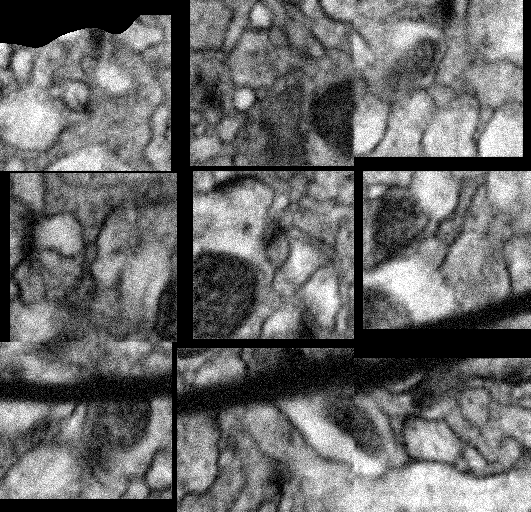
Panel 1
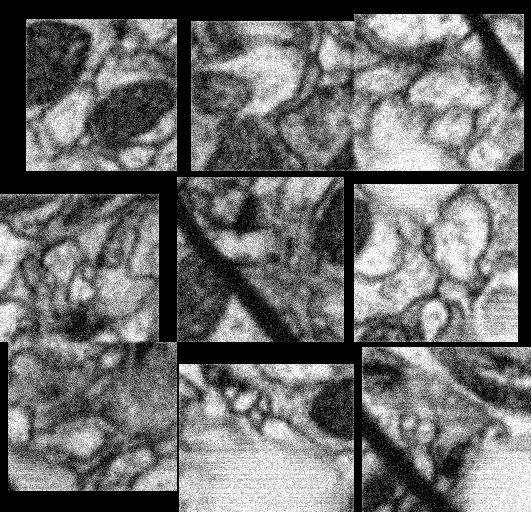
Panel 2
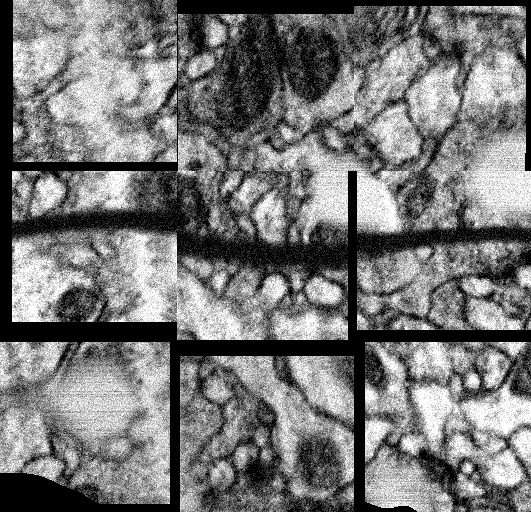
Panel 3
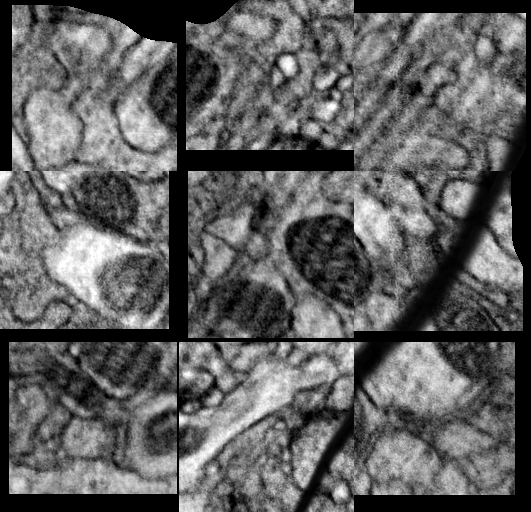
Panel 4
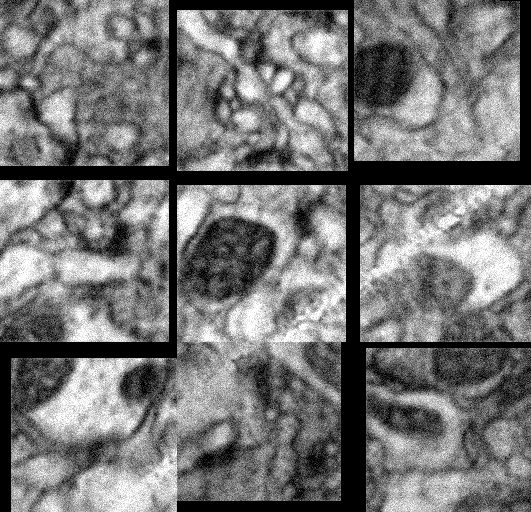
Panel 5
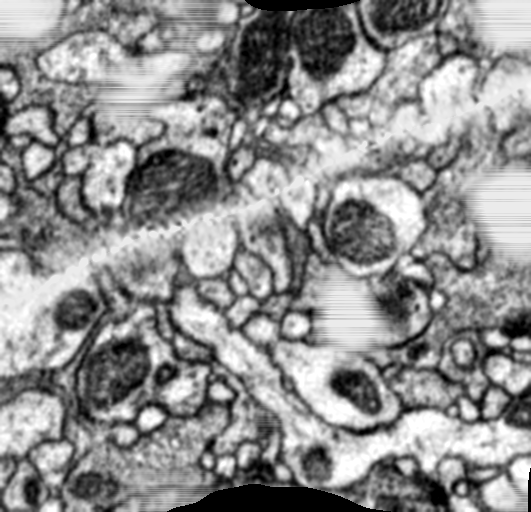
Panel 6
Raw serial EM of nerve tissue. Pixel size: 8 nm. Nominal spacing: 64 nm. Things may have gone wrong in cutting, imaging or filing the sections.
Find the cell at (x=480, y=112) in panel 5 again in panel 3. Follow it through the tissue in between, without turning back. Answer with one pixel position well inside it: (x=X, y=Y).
(x=433, y=100)

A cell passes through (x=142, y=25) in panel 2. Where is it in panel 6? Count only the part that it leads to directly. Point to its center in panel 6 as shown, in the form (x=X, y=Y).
(x=266, y=172)

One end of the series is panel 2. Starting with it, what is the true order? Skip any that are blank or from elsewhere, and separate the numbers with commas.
2, 5, 4, 1, 6, 3

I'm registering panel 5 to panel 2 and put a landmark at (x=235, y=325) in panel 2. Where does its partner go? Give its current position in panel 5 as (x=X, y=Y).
(x=84, y=382)

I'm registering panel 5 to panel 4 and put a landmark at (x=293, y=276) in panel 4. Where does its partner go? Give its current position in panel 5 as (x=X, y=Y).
(x=270, y=277)

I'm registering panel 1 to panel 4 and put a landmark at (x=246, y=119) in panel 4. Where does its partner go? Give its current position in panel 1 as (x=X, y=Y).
(x=284, y=155)

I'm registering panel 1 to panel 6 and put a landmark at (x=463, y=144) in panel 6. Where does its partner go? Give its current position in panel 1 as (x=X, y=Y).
(x=469, y=217)

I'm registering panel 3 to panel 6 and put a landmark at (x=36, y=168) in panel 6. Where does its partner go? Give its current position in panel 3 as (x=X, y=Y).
(x=50, y=198)

